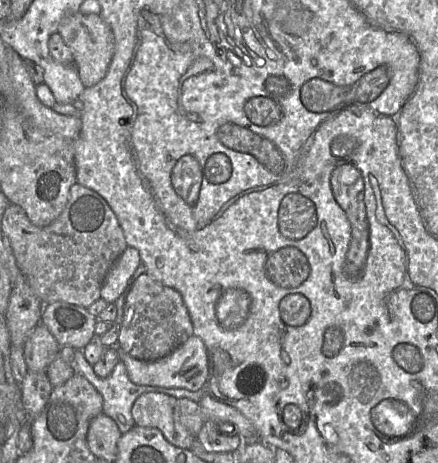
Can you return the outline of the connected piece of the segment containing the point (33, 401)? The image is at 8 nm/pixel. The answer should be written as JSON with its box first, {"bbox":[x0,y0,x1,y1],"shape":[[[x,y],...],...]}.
{"bbox":[20,371,53,418],"shape":[[[27,371],[20,389],[22,405],[29,418],[34,418],[42,412],[53,388],[46,372]]]}

